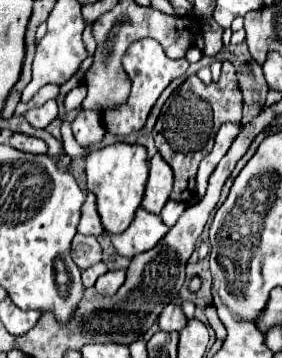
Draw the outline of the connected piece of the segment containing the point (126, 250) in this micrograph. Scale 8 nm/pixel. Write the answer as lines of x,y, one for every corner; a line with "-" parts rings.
138,210
132,226
124,230
124,234
112,236
112,244
120,256
134,258
146,250
152,250
168,232
168,226
160,222
160,216
148,214
146,210

